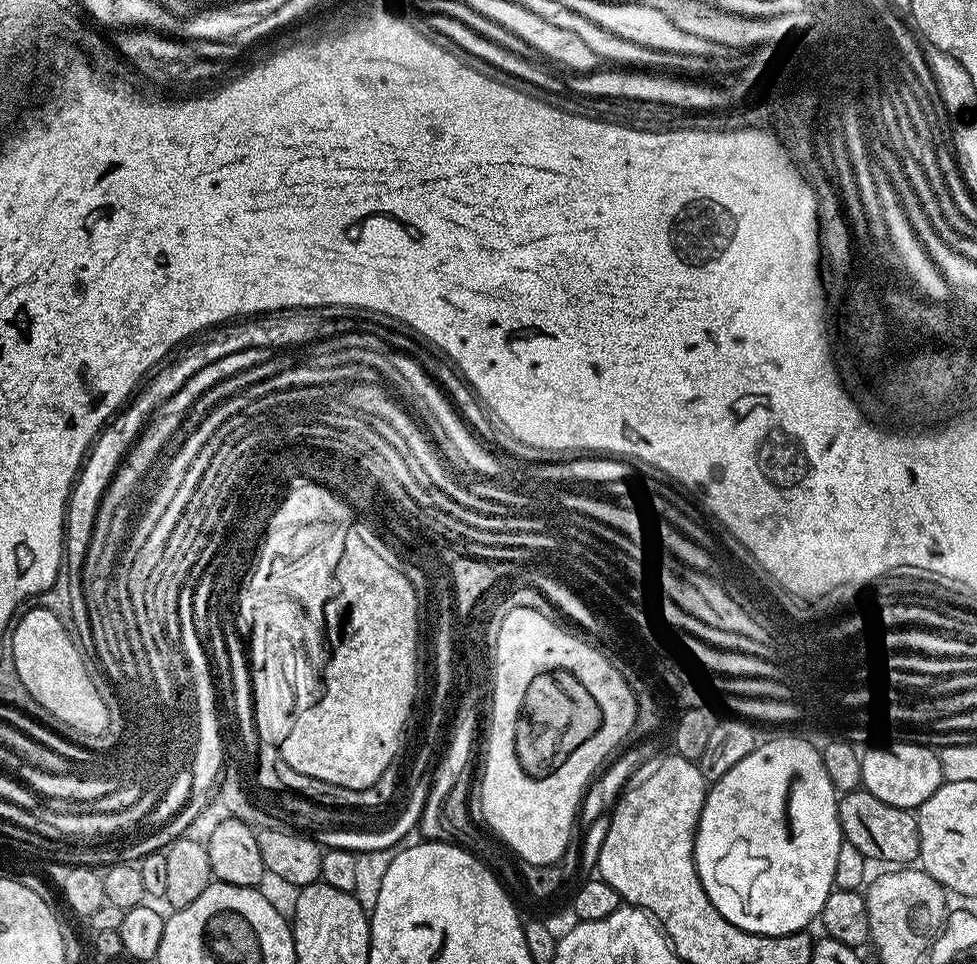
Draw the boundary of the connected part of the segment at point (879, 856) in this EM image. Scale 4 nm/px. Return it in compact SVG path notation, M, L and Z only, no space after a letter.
M863 790L846 792L838 800L840 832L847 844L862 850L867 860L881 860L886 866L908 866L919 854L919 830L909 809L890 806L882 798Z

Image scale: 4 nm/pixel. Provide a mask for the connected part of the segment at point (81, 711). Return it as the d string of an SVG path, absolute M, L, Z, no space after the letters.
M48 606L32 608L24 617L22 616L15 621L10 632L12 657L14 666L18 666L18 678L22 678L22 686L26 686L30 694L34 694L34 699L44 707L45 713L51 719L66 722L67 725L74 726L75 729L82 730L85 734L100 735L107 721L107 713L104 713L103 704L100 704L94 695L95 686L88 673L88 665L82 662L82 654L78 654L70 638L68 624L60 620L58 614L54 614Z

